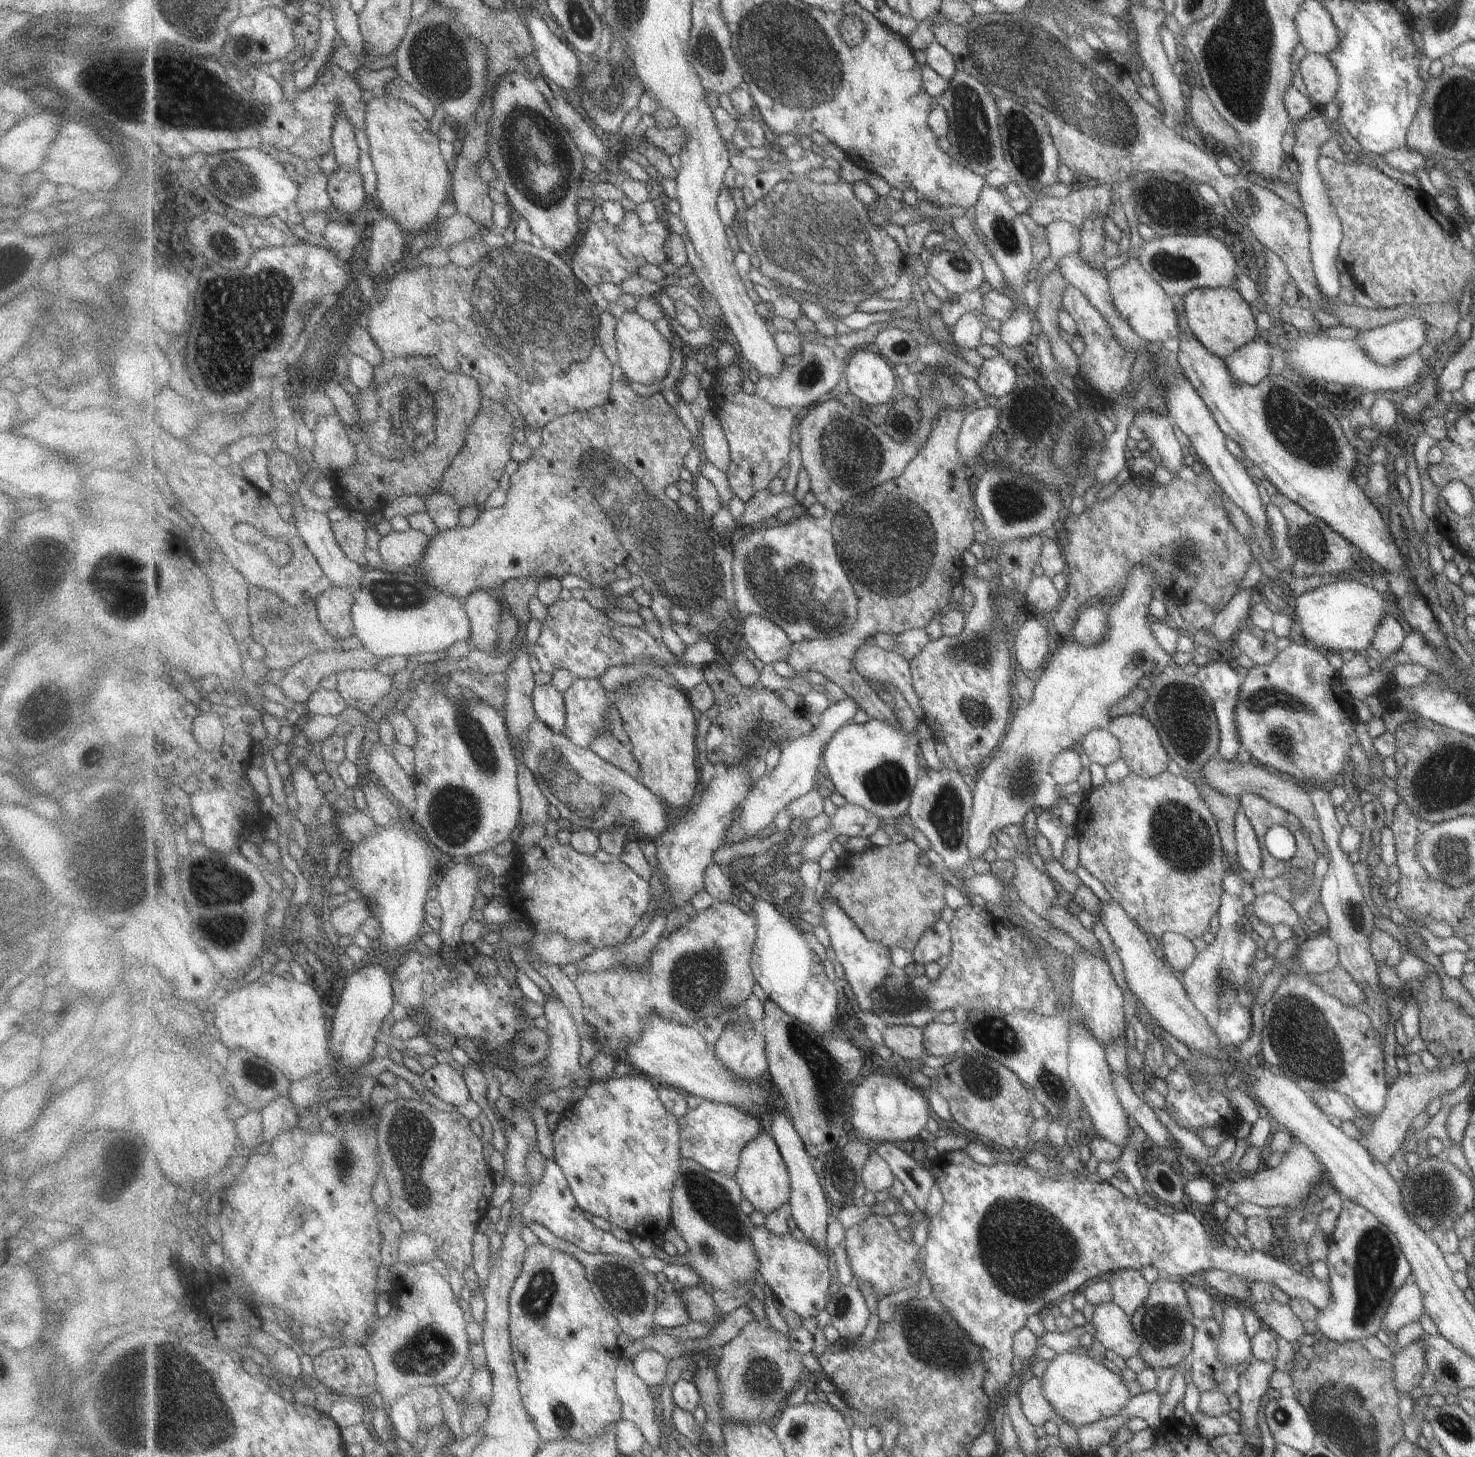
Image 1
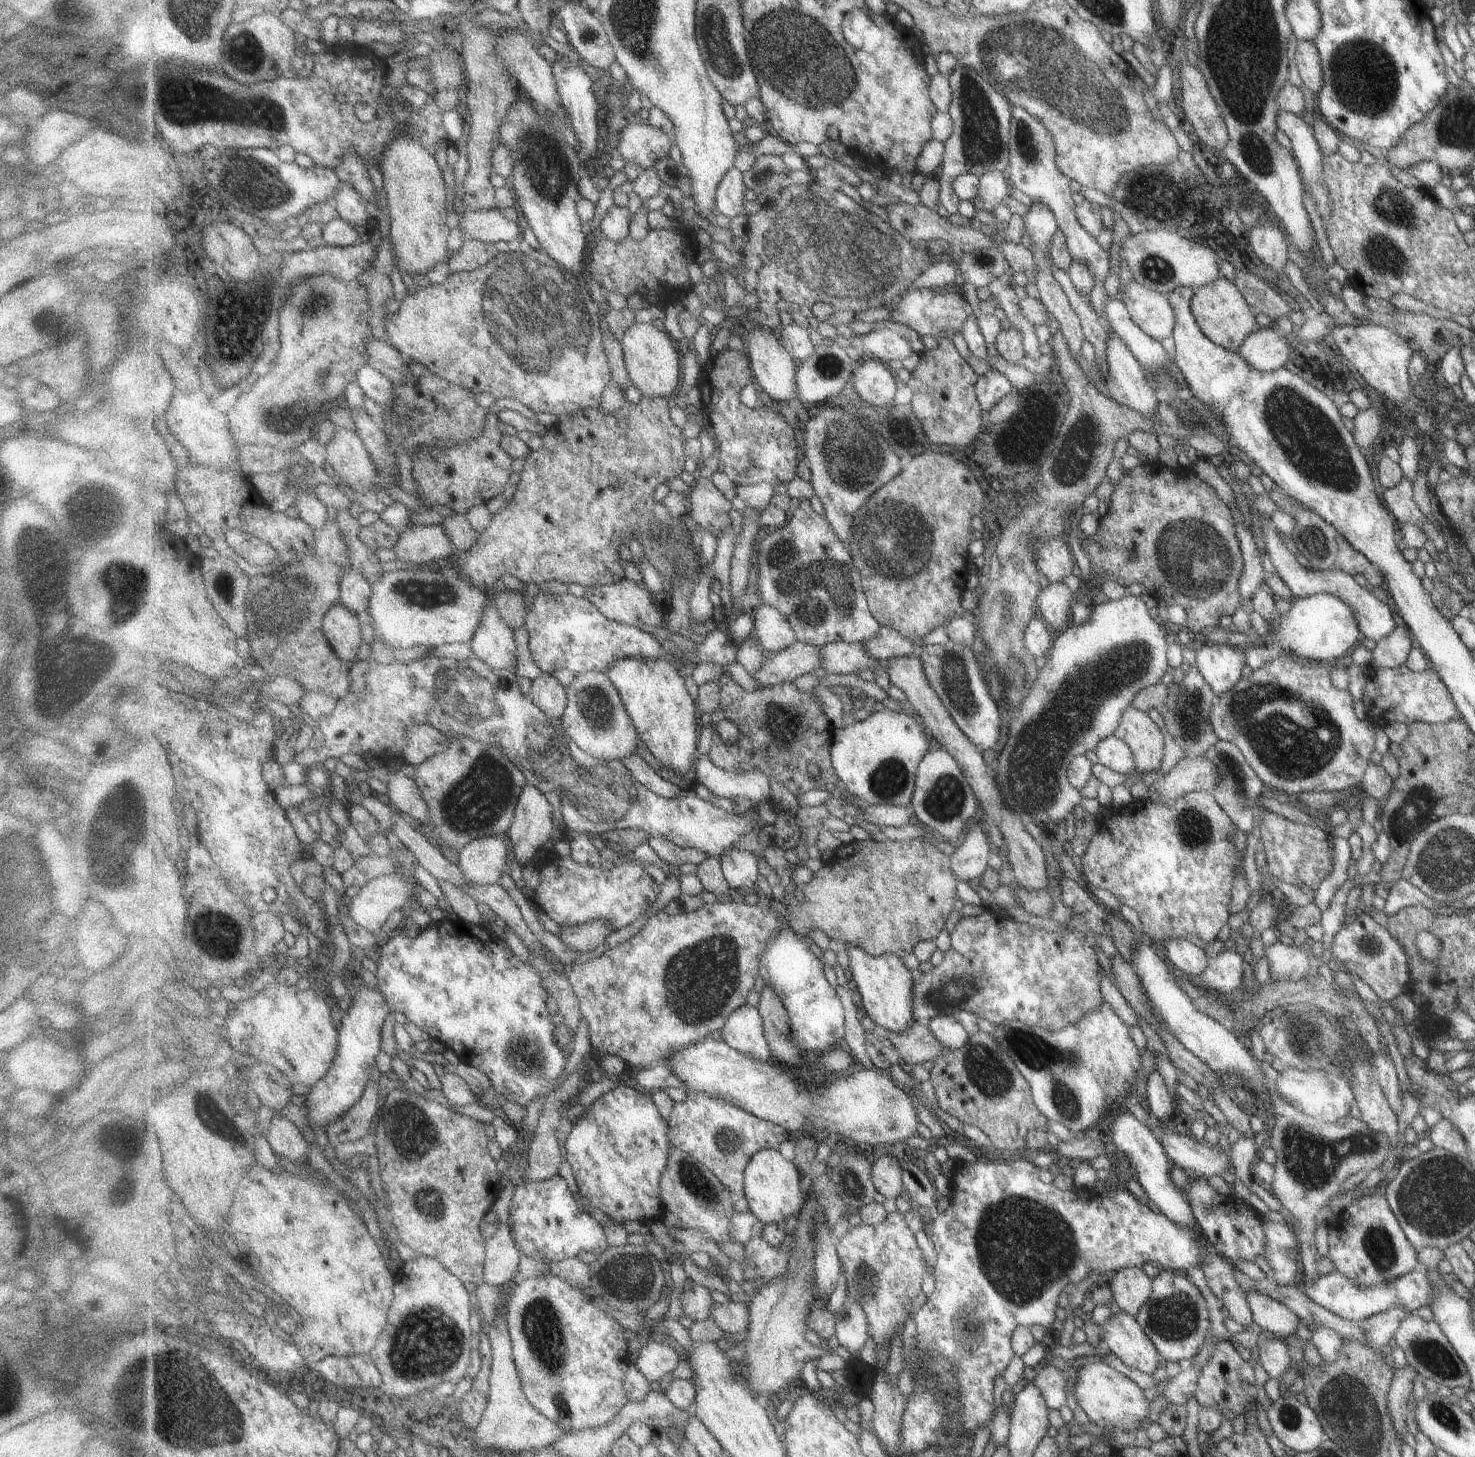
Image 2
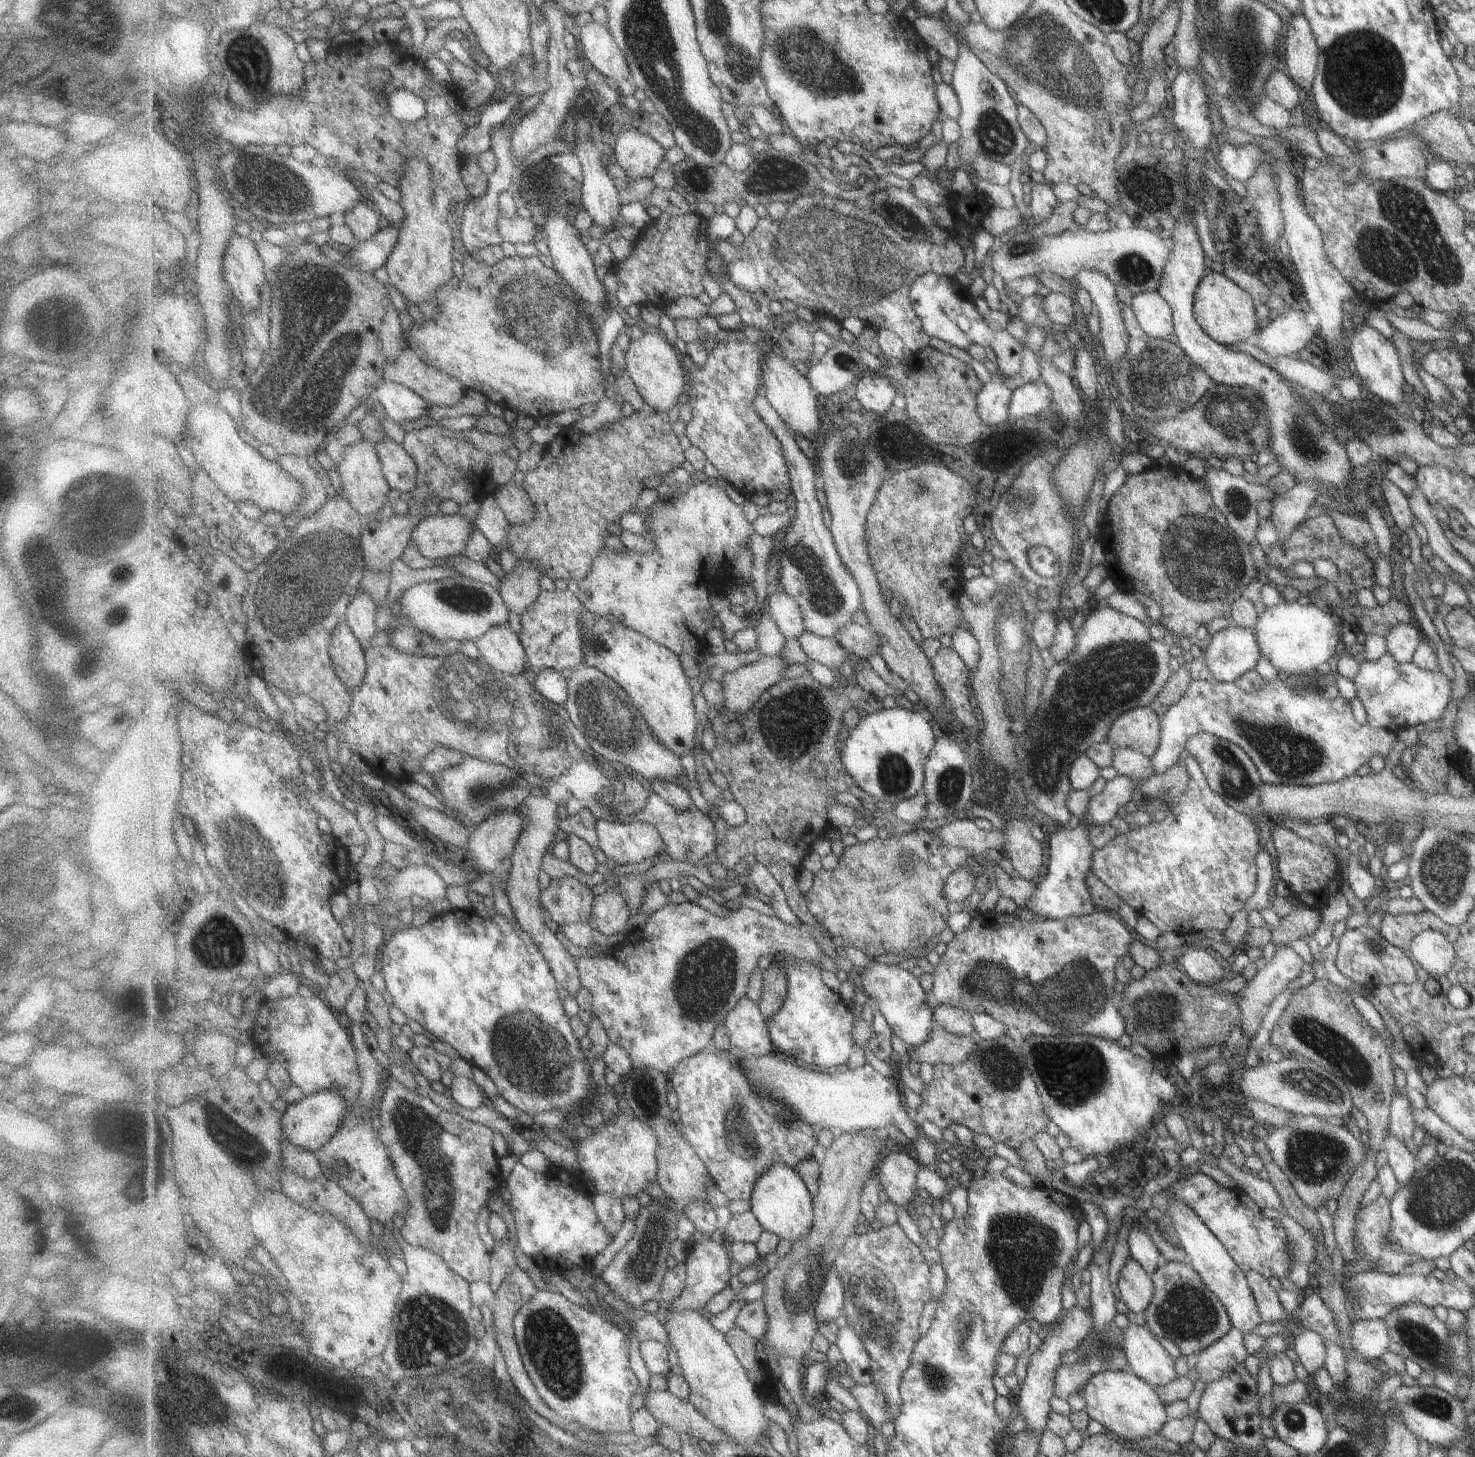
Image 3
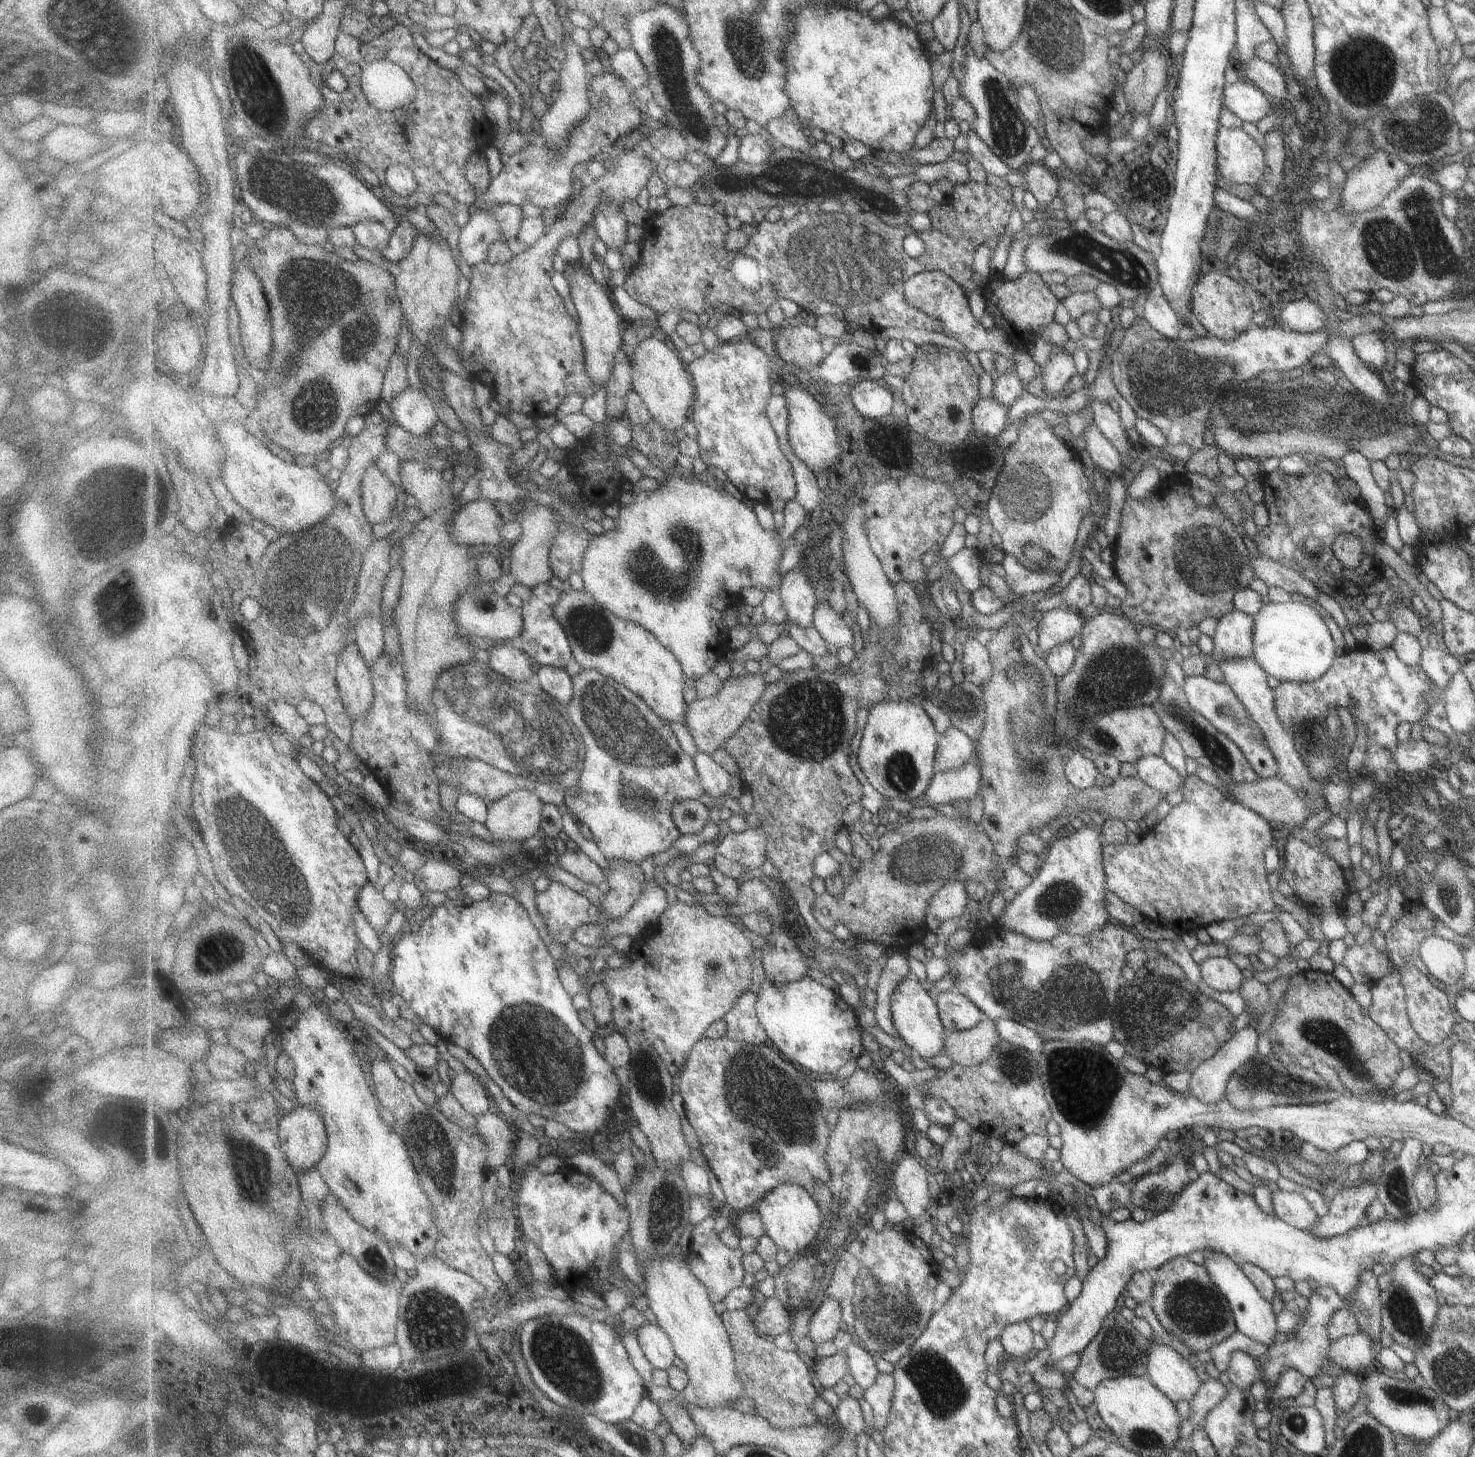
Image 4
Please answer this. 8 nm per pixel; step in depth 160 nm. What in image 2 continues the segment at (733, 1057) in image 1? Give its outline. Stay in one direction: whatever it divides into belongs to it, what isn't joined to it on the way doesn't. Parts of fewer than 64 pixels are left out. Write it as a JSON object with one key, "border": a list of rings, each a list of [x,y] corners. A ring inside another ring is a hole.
{"border":[[[746,1004],[738,1009],[720,1032],[723,1041],[738,1052],[755,1059],[773,1060],[762,1015],[756,1007]]]}

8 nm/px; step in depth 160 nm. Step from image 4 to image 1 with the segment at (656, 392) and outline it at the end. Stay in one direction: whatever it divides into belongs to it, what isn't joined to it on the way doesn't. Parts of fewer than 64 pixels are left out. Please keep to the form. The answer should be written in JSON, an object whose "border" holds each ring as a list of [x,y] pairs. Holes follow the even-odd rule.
{"border":[[[627,312],[618,320],[616,342],[618,343],[620,366],[628,382],[654,385],[655,382],[661,382],[669,374],[671,358],[673,358],[672,342],[661,334],[655,327],[655,323],[641,318],[637,312]]]}

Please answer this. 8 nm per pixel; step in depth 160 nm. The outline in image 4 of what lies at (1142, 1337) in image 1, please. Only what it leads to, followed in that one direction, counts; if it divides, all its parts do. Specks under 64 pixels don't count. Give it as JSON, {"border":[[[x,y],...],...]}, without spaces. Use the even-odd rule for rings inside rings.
{"border":[[[1186,1256],[1171,1258],[1152,1272],[1149,1306],[1165,1332],[1175,1336],[1192,1354],[1208,1351],[1236,1330],[1225,1298],[1209,1282],[1203,1266],[1187,1259]]]}

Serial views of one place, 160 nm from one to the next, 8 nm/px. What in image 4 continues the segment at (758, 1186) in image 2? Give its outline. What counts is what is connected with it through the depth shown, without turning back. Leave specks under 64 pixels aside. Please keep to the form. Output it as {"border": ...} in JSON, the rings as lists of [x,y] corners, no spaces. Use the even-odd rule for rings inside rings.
{"border":[[[785,1182],[777,1186],[771,1193],[765,1194],[757,1203],[757,1212],[761,1216],[766,1234],[777,1244],[779,1249],[784,1249],[790,1256],[797,1255],[801,1250],[810,1248],[818,1238],[825,1216],[822,1208],[813,1195],[803,1186]]]}

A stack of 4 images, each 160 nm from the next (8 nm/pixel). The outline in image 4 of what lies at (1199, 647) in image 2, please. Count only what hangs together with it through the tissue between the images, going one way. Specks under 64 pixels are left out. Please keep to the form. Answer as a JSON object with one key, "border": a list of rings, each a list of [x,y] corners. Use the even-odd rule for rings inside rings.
{"border":[[[1234,609],[1217,619],[1216,628],[1211,636],[1213,648],[1208,658],[1214,663],[1229,658],[1249,658],[1253,622],[1254,618]]]}

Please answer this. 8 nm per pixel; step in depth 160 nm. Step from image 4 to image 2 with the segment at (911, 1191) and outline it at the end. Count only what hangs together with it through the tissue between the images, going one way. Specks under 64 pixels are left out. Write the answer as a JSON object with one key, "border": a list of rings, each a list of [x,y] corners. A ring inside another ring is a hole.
{"border":[[[879,1151],[872,1165],[872,1180],[876,1190],[886,1199],[903,1195],[902,1164],[900,1160]]]}

